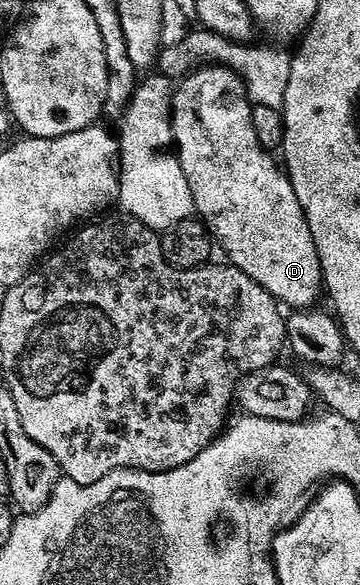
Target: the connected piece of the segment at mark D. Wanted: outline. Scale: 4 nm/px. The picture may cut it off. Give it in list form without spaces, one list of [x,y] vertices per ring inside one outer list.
[[[199,65],[187,72],[178,80],[171,96],[171,137],[173,140],[173,150],[179,156],[179,164],[185,173],[185,181],[189,181],[189,193],[195,202],[195,211],[198,218],[202,219],[207,227],[207,232],[211,234],[212,240],[216,244],[223,246],[223,251],[228,255],[230,266],[244,271],[257,285],[261,285],[280,304],[291,309],[307,309],[318,295],[321,295],[323,287],[323,274],[321,265],[317,257],[317,249],[313,245],[313,233],[309,233],[309,221],[305,221],[305,213],[301,209],[301,201],[297,201],[297,193],[293,193],[293,185],[287,180],[287,172],[278,162],[273,160],[272,152],[266,151],[257,141],[257,133],[253,133],[253,121],[251,120],[252,102],[247,98],[245,85],[239,79],[236,71],[231,71],[228,67],[218,65]]]

